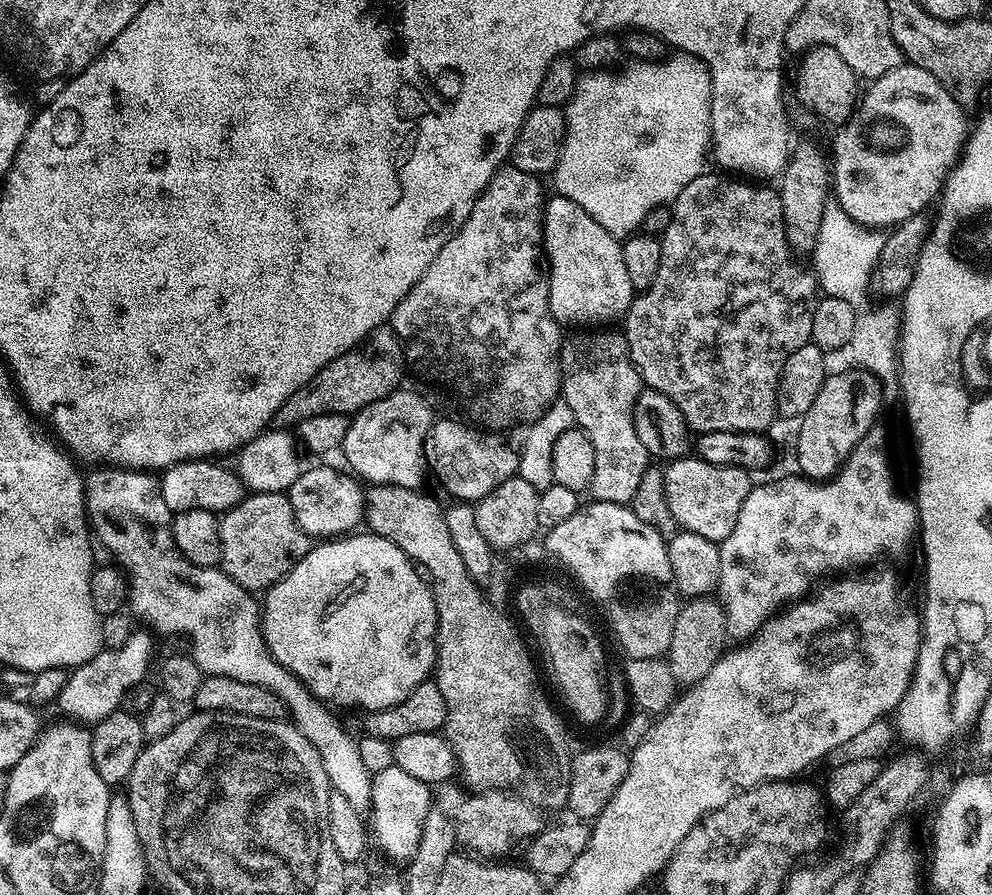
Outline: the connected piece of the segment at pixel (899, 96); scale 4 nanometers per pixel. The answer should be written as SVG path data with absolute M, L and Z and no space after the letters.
M901 62L894 70L882 74L876 80L867 85L868 89L863 89L862 95L858 100L858 107L852 115L835 129L836 141L830 148L830 180L834 185L834 200L845 214L855 222L856 225L863 226L871 230L888 230L893 226L900 224L904 219L911 215L918 215L925 211L927 204L931 205L940 195L940 190L944 186L944 179L948 173L956 166L956 161L960 159L960 153L966 143L966 124L964 128L964 112L960 109L960 104L955 100L953 93L934 78L926 70L918 66Z

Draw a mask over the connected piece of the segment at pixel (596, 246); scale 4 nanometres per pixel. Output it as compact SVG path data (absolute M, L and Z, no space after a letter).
M553 195L551 199L544 205L544 214L542 217L542 252L546 257L546 275L548 278L548 297L550 298L550 310L552 316L562 326L568 324L576 324L572 326L604 326L607 320L619 321L621 317L627 313L628 308L632 304L634 289L630 282L630 274L626 274L626 262L622 262L622 250L620 249L621 241L617 237L612 236L606 230L602 230L602 226L598 226L598 222L594 222L594 218L590 218L590 214L586 214L586 210L582 210L582 206L578 206L578 202L570 202L570 198L565 196Z

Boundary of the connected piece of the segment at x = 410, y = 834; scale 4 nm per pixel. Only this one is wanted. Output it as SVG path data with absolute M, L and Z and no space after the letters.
M396 763L390 766L390 770L382 770L373 775L370 826L375 841L377 838L385 852L394 859L407 862L412 859L414 850L418 850L422 826L434 808L432 792L429 785L418 782L418 778L406 774L406 770L402 770Z

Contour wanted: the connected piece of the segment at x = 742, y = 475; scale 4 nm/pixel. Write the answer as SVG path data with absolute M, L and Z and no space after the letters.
M685 454L664 468L666 500L677 525L685 532L702 534L707 540L722 541L734 530L742 504L754 486L749 469L714 466L695 454Z

